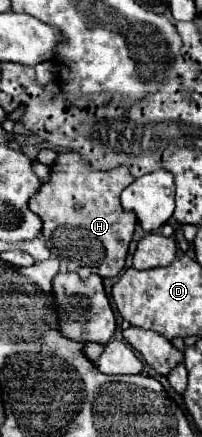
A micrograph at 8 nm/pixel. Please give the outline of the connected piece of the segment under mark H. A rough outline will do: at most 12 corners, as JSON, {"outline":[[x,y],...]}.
{"outline":[[60,153],[30,209],[82,279],[116,277],[136,227],[128,167]]}

